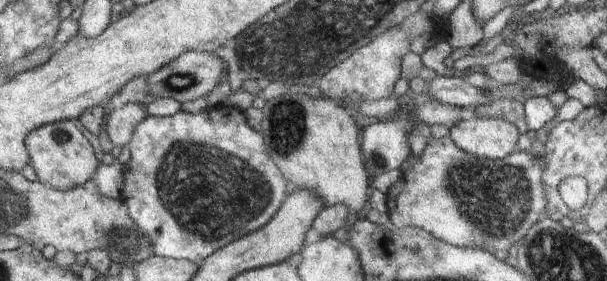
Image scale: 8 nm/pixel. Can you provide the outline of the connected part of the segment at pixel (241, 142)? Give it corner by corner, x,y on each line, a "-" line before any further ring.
226,104
217,106
216,108
206,107
197,114
187,113
182,110
172,116
148,116
145,117
131,134
132,139
128,147
130,148
130,160
124,167
121,198
127,209
130,211
131,217
136,220
139,228
143,230
146,239
152,244
152,253
154,256
167,257
177,260
186,259
200,265
211,253
217,249
228,245
228,243
252,233
261,227
264,227
274,214
280,209
280,205
289,192
289,187
284,183
284,177
280,171
276,171
276,165
268,159
268,155
264,153
264,137
259,131
252,129
244,117
243,112
234,109

